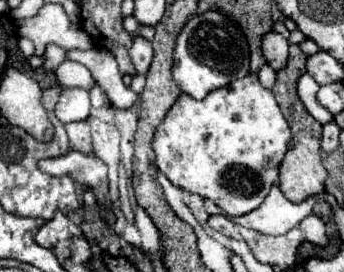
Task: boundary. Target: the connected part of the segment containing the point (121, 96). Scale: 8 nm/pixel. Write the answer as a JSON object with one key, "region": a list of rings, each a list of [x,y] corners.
{"region":[[[93,47],[89,51],[71,49],[71,51],[67,51],[67,57],[71,61],[85,65],[91,71],[93,79],[99,83],[99,87],[105,91],[107,99],[115,107],[127,109],[137,101],[137,93],[133,93],[129,87],[123,85],[117,61],[103,47]]]}

